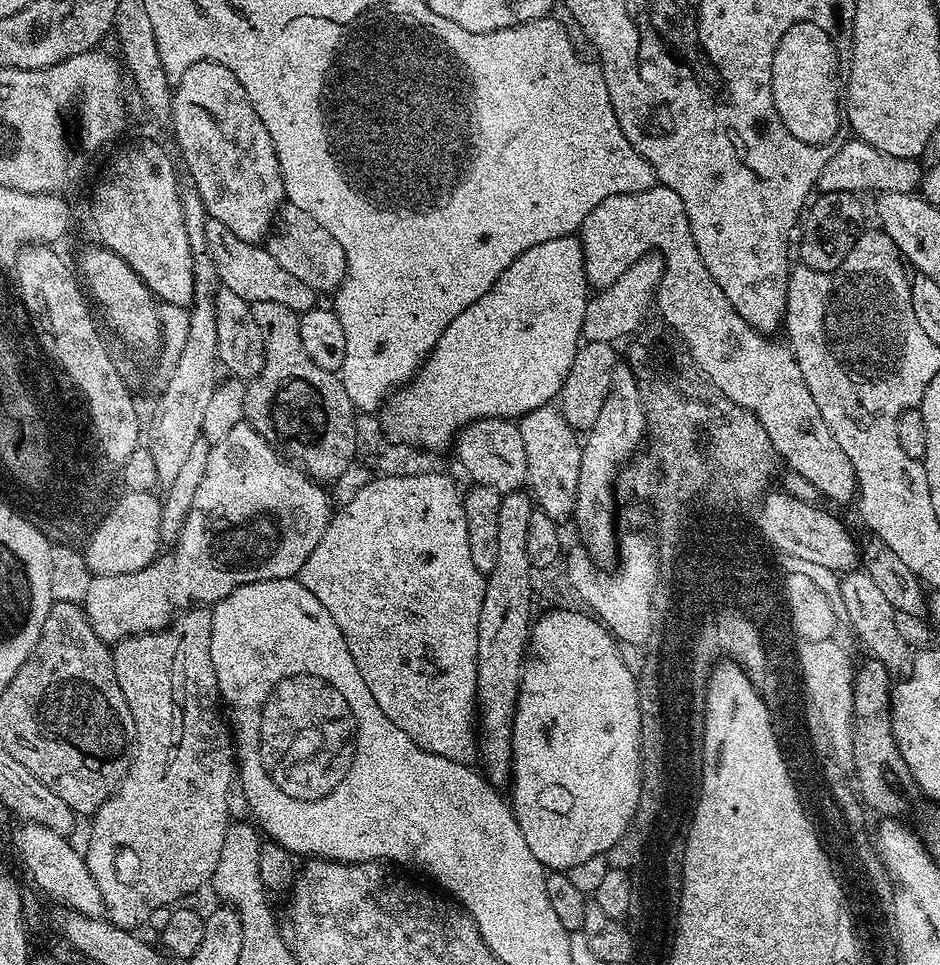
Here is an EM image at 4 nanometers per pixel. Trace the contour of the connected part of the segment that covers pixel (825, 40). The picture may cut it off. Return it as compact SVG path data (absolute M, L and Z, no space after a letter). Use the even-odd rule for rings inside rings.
M827 23L800 24L788 32L776 58L774 70L774 94L778 99L780 116L786 121L792 133L802 142L814 142L820 149L840 147L845 133L840 133L846 124L842 115L842 80L840 48L830 38Z

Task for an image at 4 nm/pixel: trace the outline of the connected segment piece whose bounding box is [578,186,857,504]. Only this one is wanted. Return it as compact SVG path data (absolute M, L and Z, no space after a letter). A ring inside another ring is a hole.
M654 186L645 192L614 194L606 202L598 202L580 223L578 239L584 251L584 273L596 290L608 288L639 256L655 250L664 260L664 273L654 297L655 311L660 311L677 337L690 343L686 351L705 378L731 402L756 416L779 459L806 478L821 497L844 504L857 495L854 466L830 434L830 426L826 426L822 410L818 410L818 402L814 402L814 394L802 378L791 347L756 332L730 306L694 246L686 206L674 190Z

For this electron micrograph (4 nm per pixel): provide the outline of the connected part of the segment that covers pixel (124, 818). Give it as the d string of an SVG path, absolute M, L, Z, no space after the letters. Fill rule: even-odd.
M193 606L187 610L181 611L179 615L173 619L172 623L167 627L160 629L156 632L137 632L130 634L124 640L119 641L112 648L112 661L114 662L114 674L118 678L118 686L122 686L122 694L126 698L126 706L130 706L130 714L134 718L134 730L136 731L136 742L134 745L134 751L132 752L132 761L128 763L128 773L120 780L119 786L116 791L113 792L110 799L106 802L102 802L102 806L91 817L90 823L92 823L92 829L88 832L88 849L83 849L82 855L86 866L90 870L90 874L94 878L94 882L98 886L98 894L102 894L102 902L104 903L103 911L106 913L107 919L111 920L113 924L118 925L120 928L126 928L129 930L139 929L139 924L143 925L148 919L148 915L155 907L166 907L175 905L183 896L188 896L191 892L196 892L200 887L207 885L212 879L214 870L218 866L218 854L222 854L222 842L226 842L226 830L230 823L230 813L228 811L228 792L232 789L234 783L234 777L238 772L238 765L236 763L236 754L234 751L234 741L232 739L232 733L229 725L226 723L225 713L222 711L222 701L220 699L220 691L218 690L218 678L214 678L214 666L210 662L210 634L212 633L212 614L207 607Z

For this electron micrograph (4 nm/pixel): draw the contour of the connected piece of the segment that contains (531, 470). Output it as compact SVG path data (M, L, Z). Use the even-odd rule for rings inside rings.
M543 404L538 406L538 410L530 410L526 415L519 417L518 423L522 443L526 445L526 484L535 507L547 514L551 520L564 522L564 519L567 516L569 519L576 510L578 470L582 466L581 437L577 429L568 425L559 407L552 404Z

